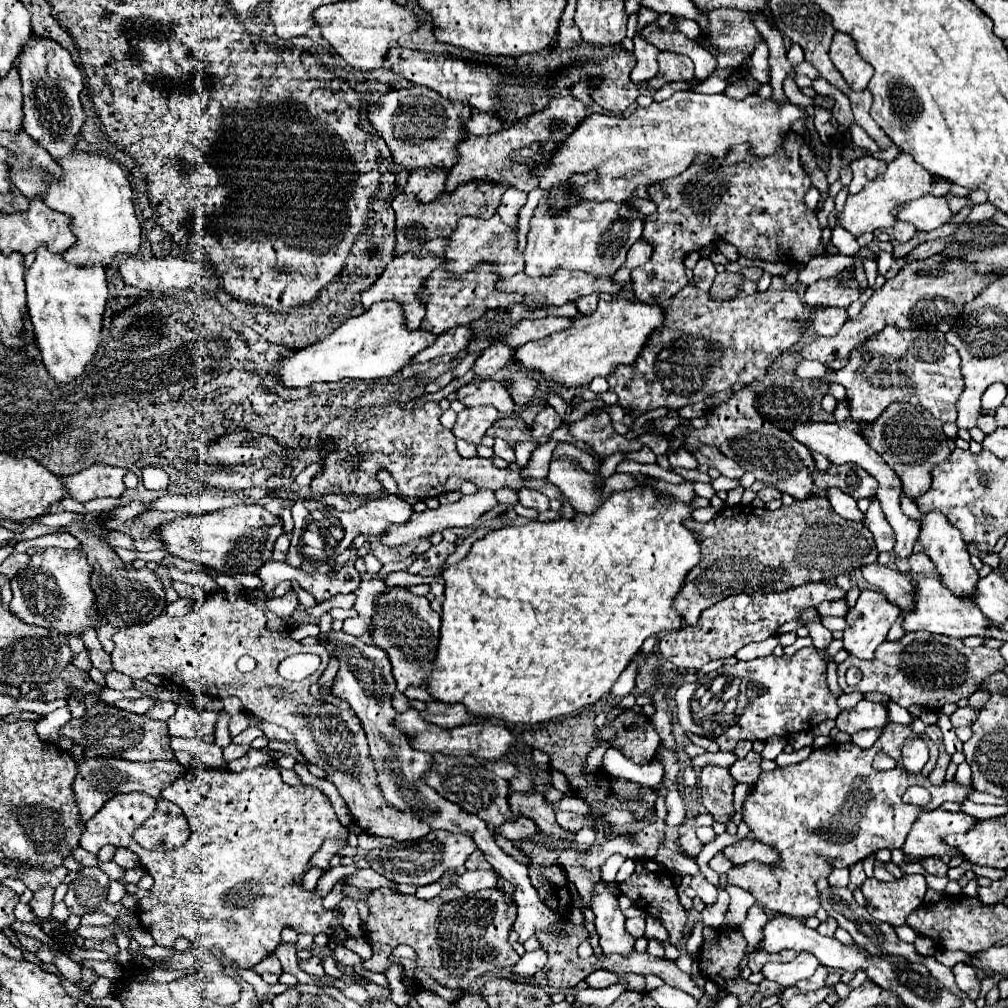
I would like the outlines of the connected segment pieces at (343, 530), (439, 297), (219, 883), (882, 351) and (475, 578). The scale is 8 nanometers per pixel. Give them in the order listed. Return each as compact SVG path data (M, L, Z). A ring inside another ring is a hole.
M389 494L389 496L379 498L379 500L369 500L351 512L339 512L339 510L325 506L321 502L315 502L315 500L293 502L291 512L293 512L293 520L295 520L295 530L311 530L311 546L303 542L303 532L299 536L291 538L287 564L299 568L305 562L309 562L309 564L331 564L359 534L363 534L367 538L369 536L377 538L377 536L387 534L389 526L393 526L393 524L407 524L411 520L413 508L411 508L411 504L401 500L399 496Z
M491 264L477 266L475 270L463 274L461 278L453 278L449 272L443 272L441 266L423 282L423 290L419 290L419 298L423 298L425 304L425 318L421 322L421 330L431 330L431 334L439 336L447 332L449 328L461 326L461 324L471 324L479 320L487 310L497 310L497 308L507 308L513 302L521 302L521 294L507 294L507 292L497 292L495 282L497 274L493 272L495 268Z
M263 766L253 768L253 770L243 770L243 772L209 770L209 768L201 768L201 770L199 770L199 768L189 768L185 776L181 776L177 782L173 782L171 786L167 786L167 788L161 792L161 798L165 798L165 800L177 804L177 806L183 810L183 814L185 814L185 818L187 818L187 822L189 822L191 834L189 834L189 840L185 842L185 846L181 846L181 848L175 848L175 850L169 850L169 852L149 852L149 850L141 848L141 846L131 838L133 830L139 828L141 822L147 820L147 818L151 816L151 812L155 810L155 804L157 804L155 798L151 798L151 796L147 796L147 794L139 794L139 792L117 794L117 796L113 796L113 798L111 798L87 824L85 824L85 832L83 832L81 838L79 838L79 846L81 846L83 850L91 852L91 854L97 854L105 844L113 844L115 848L129 848L131 852L135 852L135 854L139 856L143 868L153 876L155 882L153 882L153 886L149 888L149 896L147 896L147 898L141 898L141 900L137 902L137 916L139 916L141 926L143 926L147 932L151 932L151 936L155 938L155 944L157 944L157 946L173 948L177 938L187 938L187 940L191 942L191 946L189 946L187 950L173 954L171 960L161 960L161 958L159 958L159 960L157 960L159 968L163 968L163 970L189 970L189 968L195 968L195 970L201 970L201 972L205 972L205 974L209 974L209 972L219 972L219 970L223 970L223 964L221 964L221 960L217 960L217 958L211 954L213 948L219 948L221 954L223 954L229 962L237 964L237 966L243 968L243 970L251 970L255 964L259 964L263 958L267 958L267 956L281 944L281 930L283 930L285 926L295 928L299 934L305 934L305 932L307 932L307 934L313 934L313 936L315 936L315 934L321 934L321 932L323 932L323 934L331 934L331 928L329 928L329 926L331 926L331 924L337 924L337 926L341 924L341 912L339 912L339 910L325 910L323 904L321 904L321 898L315 896L315 890L303 890L303 888L301 888L303 874L309 870L309 858L323 846L323 842L325 842L327 838L331 838L331 840L347 840L347 836L349 836L347 828L337 820L337 816L335 816L335 812L333 812L333 806L331 806L331 802L329 802L329 798L327 798L319 788L315 788L315 786L289 786L289 784L283 782L279 770L275 770L275 768L263 768Z
M881 330L859 348L851 350L847 366L827 374L825 382L839 382L847 388L851 420L875 422L889 404L919 404L943 424L955 422L955 404L963 392L959 354L945 342L939 330Z
M649 478L653 486L643 486L627 492L613 492L605 504L595 514L579 514L571 520L553 520L553 522L539 522L529 520L521 526L507 526L487 534L483 540L477 540L469 554L449 566L443 572L445 580L445 600L441 610L441 634L437 646L437 660L435 670L427 678L427 692L431 698L445 702L445 704L465 704L467 712L479 718L497 718L515 726L535 726L547 722L557 716L575 716L587 706L599 702L615 684L619 674L627 668L631 658L641 650L645 638L659 634L663 630L679 630L681 616L673 610L671 602L683 586L687 572L699 562L701 546L697 536L689 532L683 522L691 516L691 500L695 498L693 484L667 484L657 478Z

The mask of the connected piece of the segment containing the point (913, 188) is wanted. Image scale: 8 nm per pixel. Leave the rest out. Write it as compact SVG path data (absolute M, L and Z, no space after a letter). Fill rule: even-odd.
M901 152L897 156L897 160L893 160L885 174L881 174L875 182L869 182L859 194L849 194L843 206L843 212L839 214L839 226L843 226L847 232L853 234L853 238L859 238L865 232L875 232L881 228L891 228L897 220L891 216L891 210L895 206L901 206L909 200L921 198L925 194L929 194L933 186L933 176L923 170L923 166L919 166L917 162L913 162L913 158L905 152Z

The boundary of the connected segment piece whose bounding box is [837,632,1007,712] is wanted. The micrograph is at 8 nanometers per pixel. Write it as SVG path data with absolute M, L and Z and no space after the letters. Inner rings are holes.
M907 634L899 642L883 642L873 660L859 660L847 658L839 664L839 688L843 692L883 692L901 708L909 708L913 704L923 706L925 710L939 712L949 702L959 702L969 698L973 692L981 688L981 684L995 672L1005 670L1005 660L1001 658L999 650L977 646L967 648L961 640L935 636L935 634ZM855 666L861 670L863 680L857 686L847 686L845 672Z

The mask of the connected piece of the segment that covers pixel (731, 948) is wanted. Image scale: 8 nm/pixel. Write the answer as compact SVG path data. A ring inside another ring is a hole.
M721 932L717 946L703 946L703 952L699 956L699 968L701 974L713 980L721 992L725 994L737 994L739 1002L745 1004L749 998L757 992L755 984L749 984L739 976L737 964L743 958L747 948L747 942L743 934L739 932Z

